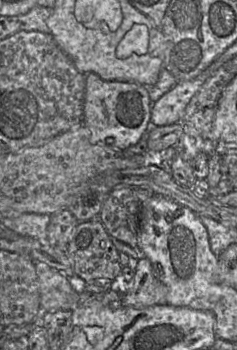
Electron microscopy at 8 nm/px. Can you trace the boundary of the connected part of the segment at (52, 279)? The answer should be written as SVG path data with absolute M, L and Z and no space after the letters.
M35 262L39 280L42 312L73 310L79 303L80 294L70 279L57 269L42 262Z

